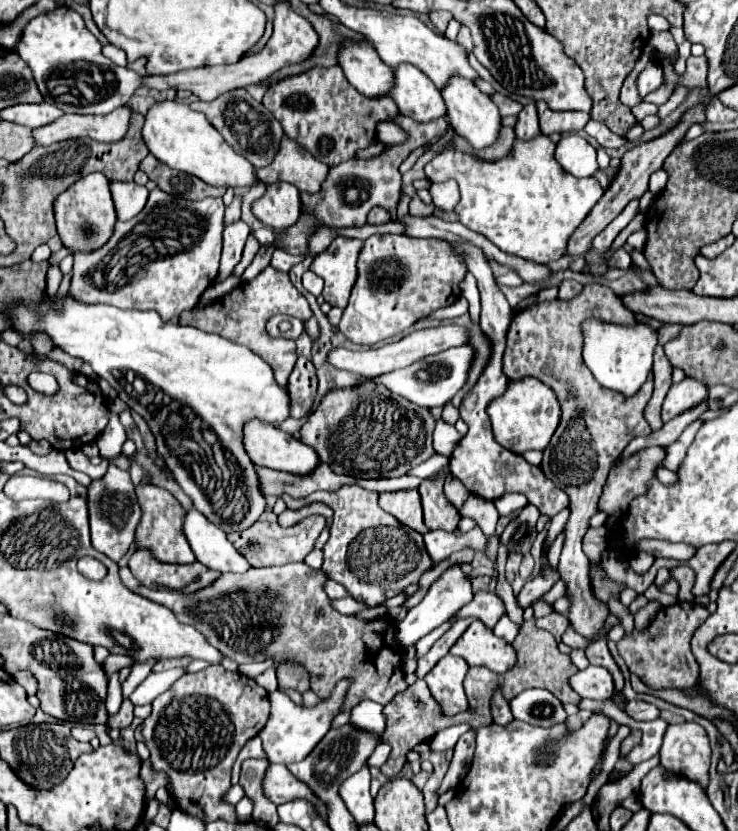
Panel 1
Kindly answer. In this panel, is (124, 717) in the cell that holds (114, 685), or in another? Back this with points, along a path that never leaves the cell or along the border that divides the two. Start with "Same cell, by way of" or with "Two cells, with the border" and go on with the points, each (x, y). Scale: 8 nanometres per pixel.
Two cells, with the border (110, 716), (115, 716), (115, 714), (119, 712), (119, 710), (121, 709), (121, 704), (123, 704), (124, 699)

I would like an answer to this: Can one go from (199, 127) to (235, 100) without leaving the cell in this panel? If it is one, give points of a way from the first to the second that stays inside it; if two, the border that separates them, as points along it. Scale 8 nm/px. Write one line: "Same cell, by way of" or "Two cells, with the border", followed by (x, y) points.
Two cells, with the border (189, 101), (190, 107), (203, 112), (207, 120), (223, 136), (224, 141), (237, 154), (244, 156), (256, 169)

